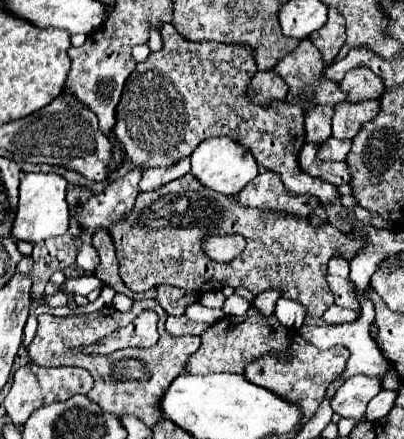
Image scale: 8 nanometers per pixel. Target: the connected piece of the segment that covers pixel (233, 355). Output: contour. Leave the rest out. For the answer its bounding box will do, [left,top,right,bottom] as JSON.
[186,306,289,374]

